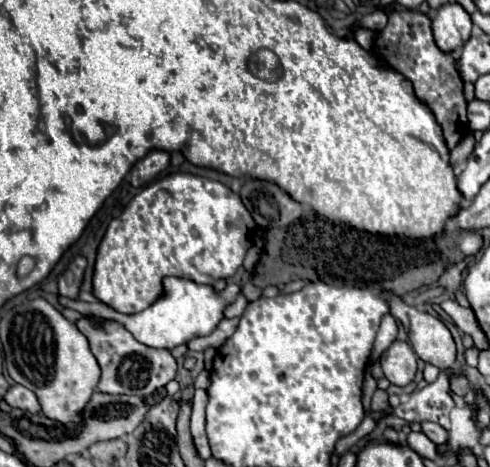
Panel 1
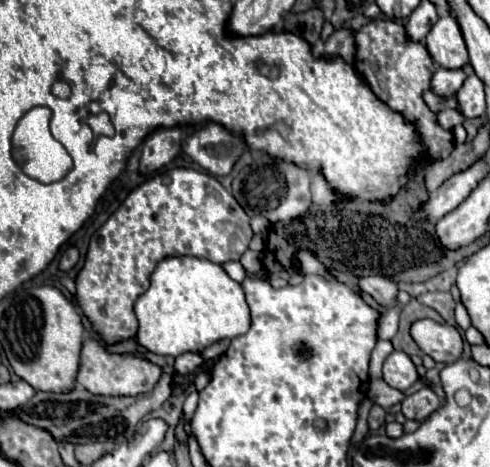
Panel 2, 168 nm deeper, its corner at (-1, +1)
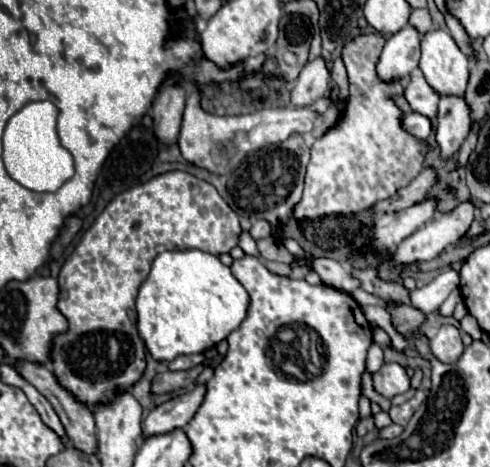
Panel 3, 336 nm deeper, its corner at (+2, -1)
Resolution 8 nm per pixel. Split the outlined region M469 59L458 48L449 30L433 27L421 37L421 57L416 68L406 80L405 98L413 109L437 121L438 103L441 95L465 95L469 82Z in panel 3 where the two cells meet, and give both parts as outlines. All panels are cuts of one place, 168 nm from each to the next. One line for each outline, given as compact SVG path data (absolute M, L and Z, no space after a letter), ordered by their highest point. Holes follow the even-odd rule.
M436 26L421 37L419 68L426 82L441 95L465 95L470 76L469 63L449 30Z
M416 68L406 80L405 98L413 111L437 121L441 94L426 82L420 68Z

